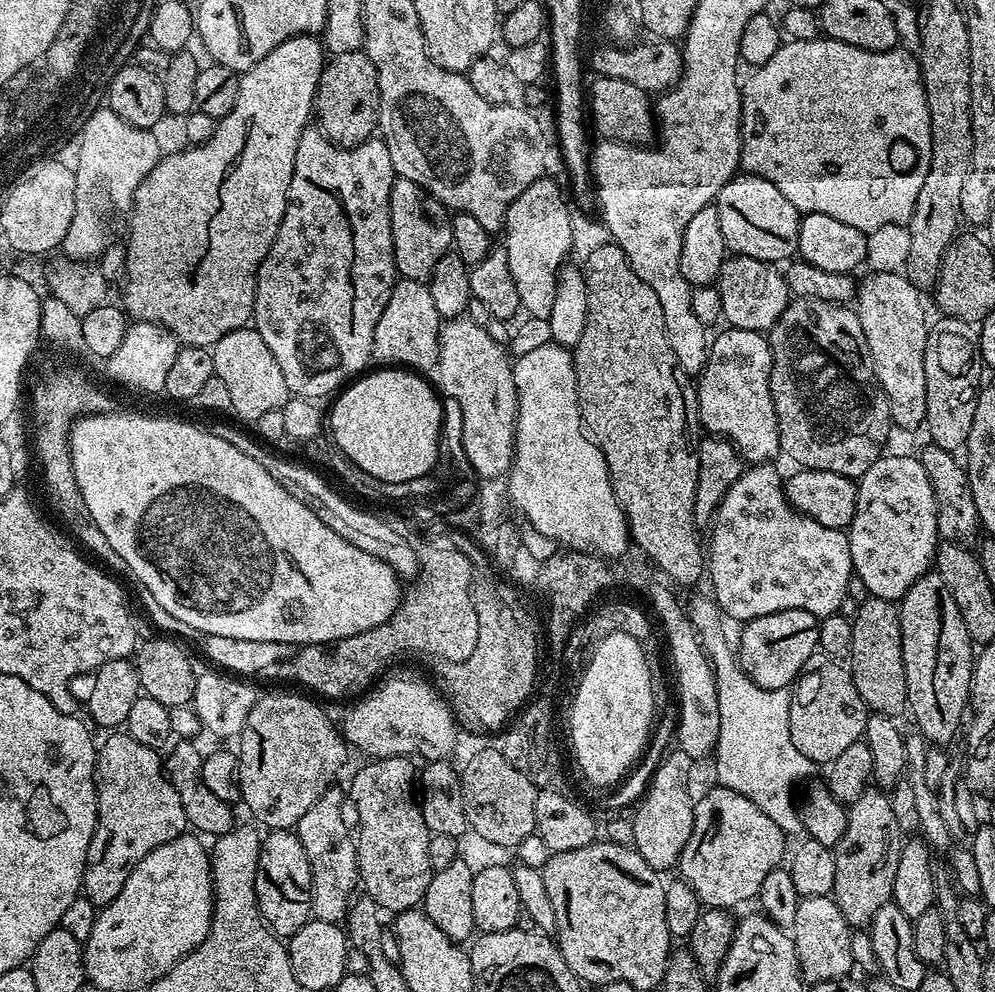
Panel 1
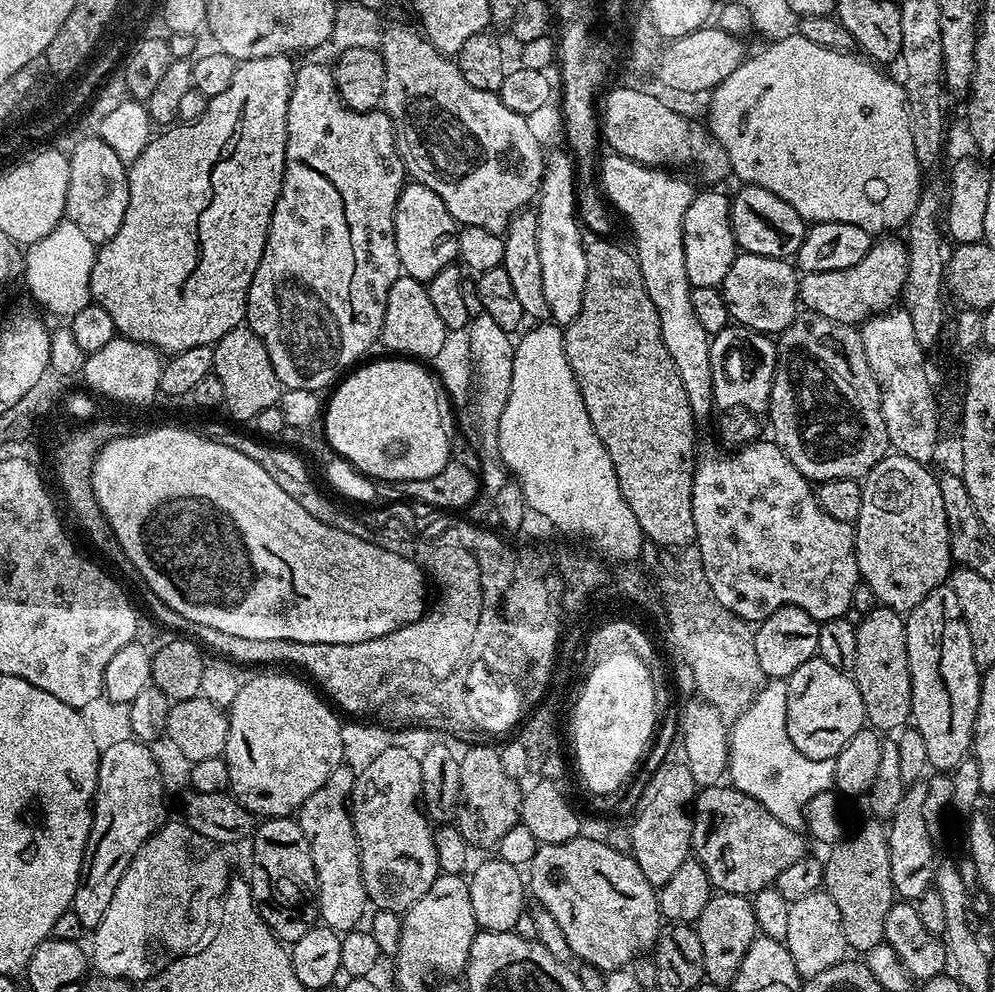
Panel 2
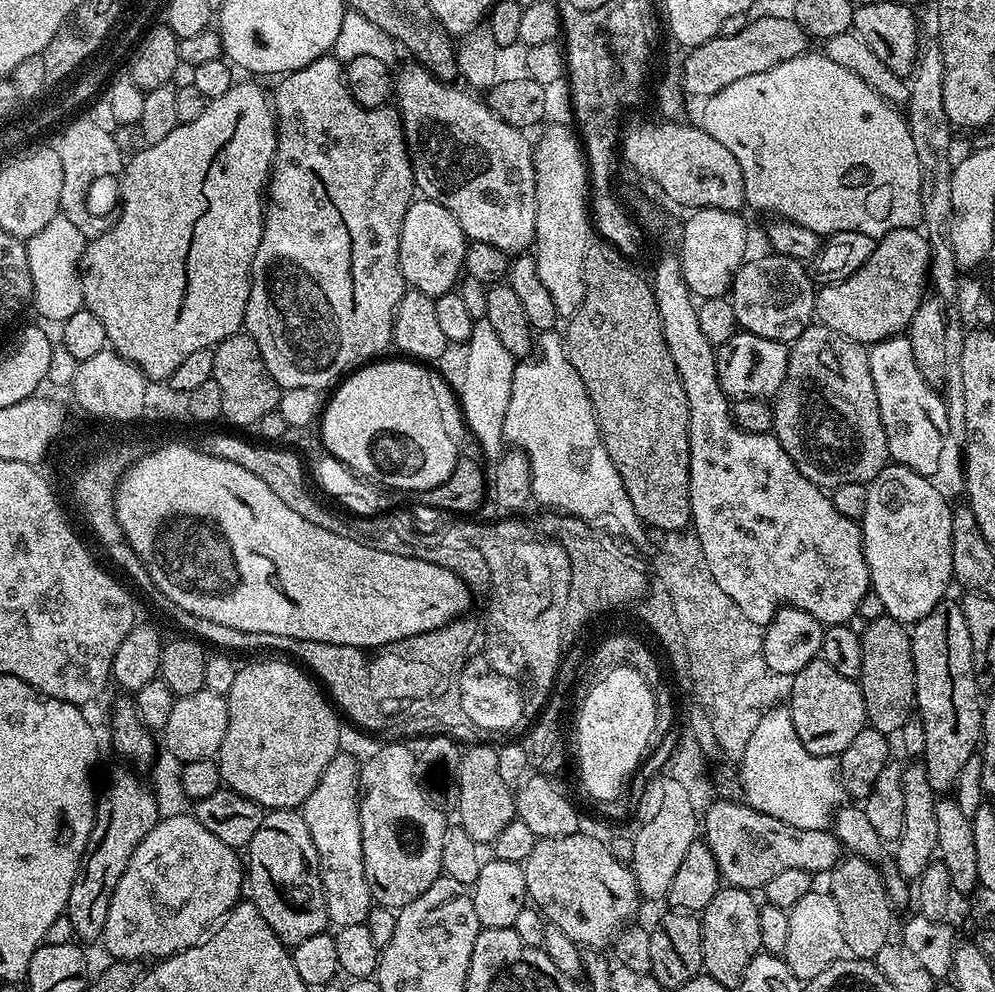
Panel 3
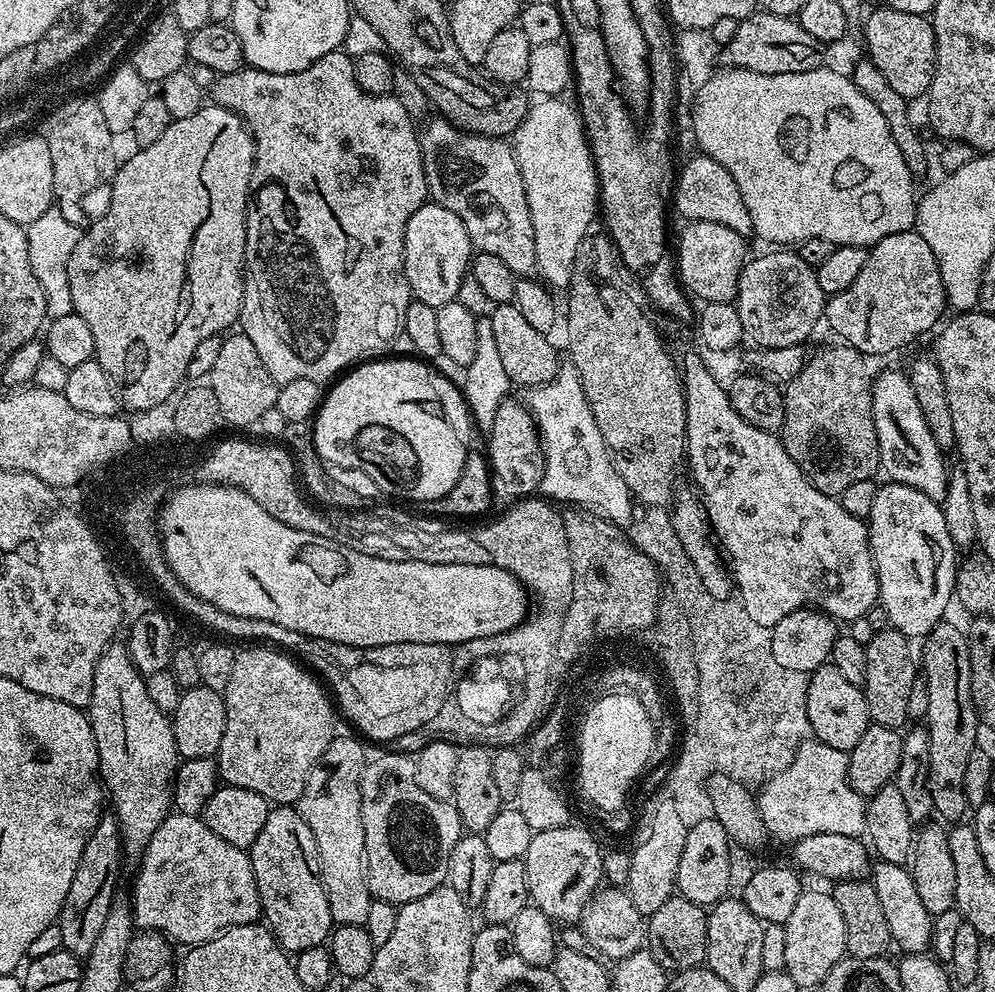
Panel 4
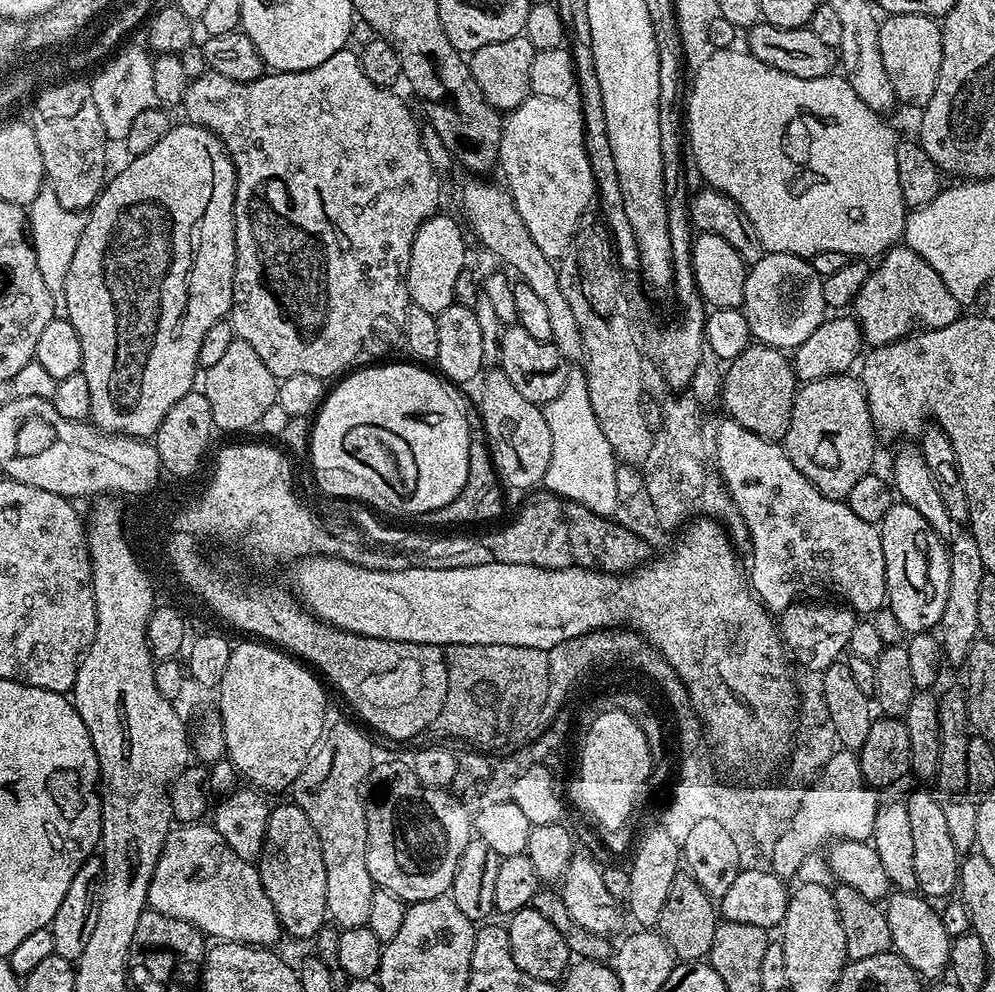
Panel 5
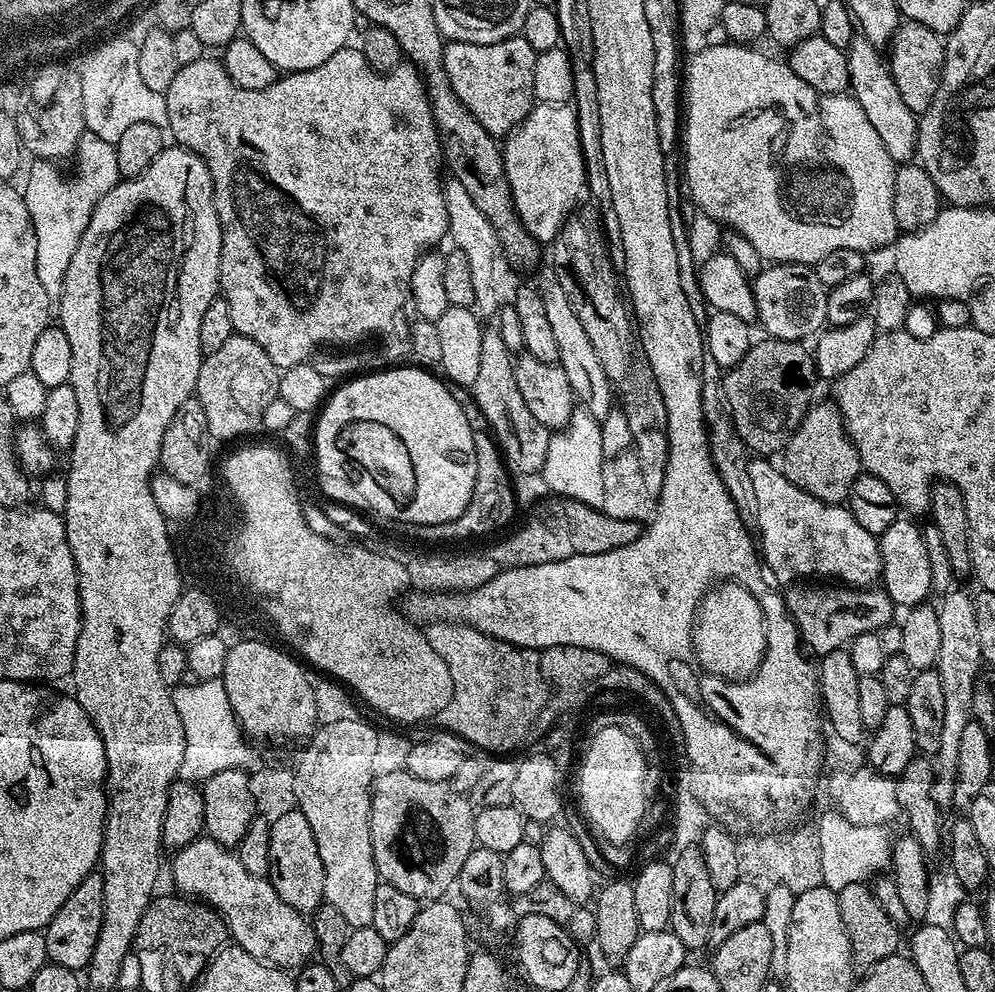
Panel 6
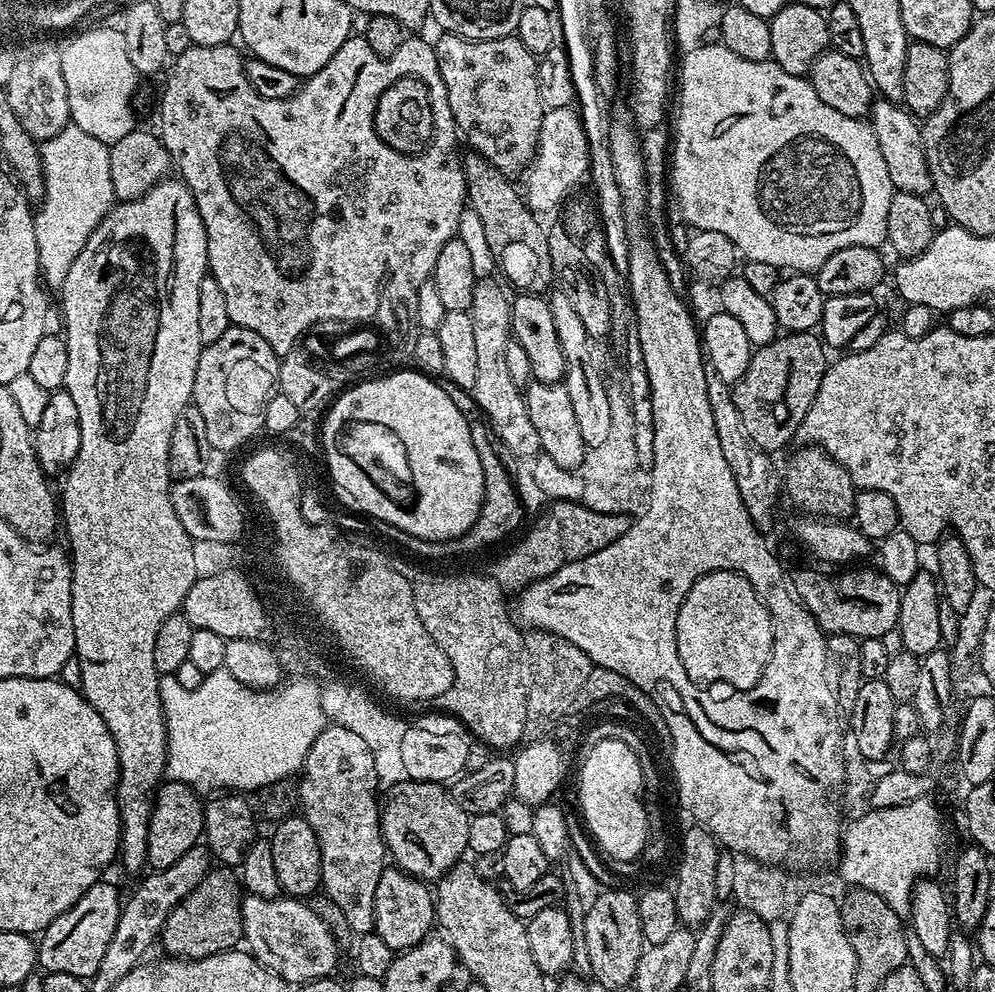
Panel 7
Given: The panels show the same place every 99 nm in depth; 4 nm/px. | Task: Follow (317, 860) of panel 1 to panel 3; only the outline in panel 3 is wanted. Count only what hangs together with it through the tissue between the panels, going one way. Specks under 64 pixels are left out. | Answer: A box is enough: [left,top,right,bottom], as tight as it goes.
[302,754,374,928]

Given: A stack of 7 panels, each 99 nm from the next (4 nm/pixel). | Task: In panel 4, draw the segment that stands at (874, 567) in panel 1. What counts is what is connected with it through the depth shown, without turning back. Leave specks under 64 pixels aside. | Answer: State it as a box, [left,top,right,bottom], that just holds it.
[866,482,958,638]

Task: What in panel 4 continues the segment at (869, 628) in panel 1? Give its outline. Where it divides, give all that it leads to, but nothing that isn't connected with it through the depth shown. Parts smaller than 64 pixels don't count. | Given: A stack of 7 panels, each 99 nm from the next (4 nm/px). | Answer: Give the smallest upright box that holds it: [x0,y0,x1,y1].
[863,627,918,729]

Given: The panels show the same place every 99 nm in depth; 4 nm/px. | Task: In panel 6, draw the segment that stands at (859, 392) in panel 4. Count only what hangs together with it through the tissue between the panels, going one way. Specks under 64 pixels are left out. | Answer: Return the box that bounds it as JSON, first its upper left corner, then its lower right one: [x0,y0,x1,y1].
[782,402,862,505]

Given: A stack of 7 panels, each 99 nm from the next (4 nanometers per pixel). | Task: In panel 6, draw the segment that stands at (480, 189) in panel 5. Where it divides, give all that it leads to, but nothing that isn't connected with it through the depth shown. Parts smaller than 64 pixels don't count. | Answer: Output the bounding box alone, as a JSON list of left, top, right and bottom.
[534,266,613,421]

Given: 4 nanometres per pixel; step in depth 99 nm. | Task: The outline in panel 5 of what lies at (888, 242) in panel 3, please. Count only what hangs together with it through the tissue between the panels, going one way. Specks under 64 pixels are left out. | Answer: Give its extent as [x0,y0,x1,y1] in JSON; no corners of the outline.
[850,246,962,348]

